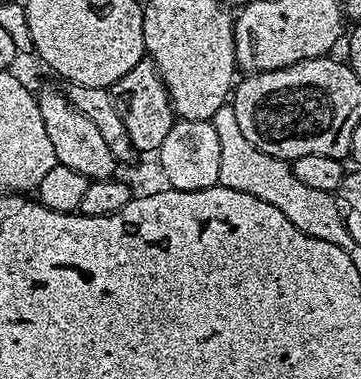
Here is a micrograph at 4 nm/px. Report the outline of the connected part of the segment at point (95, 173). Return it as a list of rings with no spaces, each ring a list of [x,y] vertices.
[[[40,92],[36,100],[58,164],[70,166],[70,170],[78,170],[78,174],[82,174],[87,180],[111,180],[117,175],[118,161],[114,154],[110,154],[110,146],[106,146],[106,141],[102,139],[102,130],[98,130],[98,126],[94,126],[94,122],[90,122],[90,118],[82,114],[82,110],[72,105],[63,93]]]

